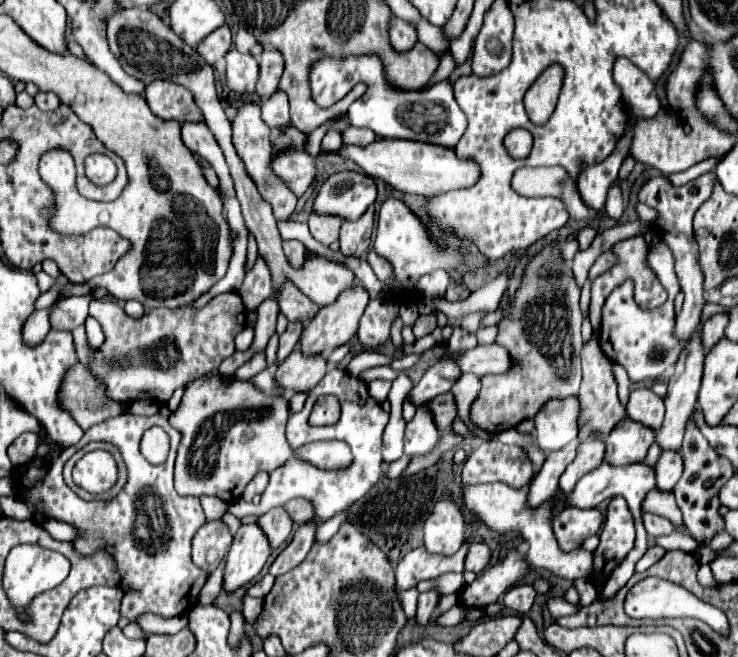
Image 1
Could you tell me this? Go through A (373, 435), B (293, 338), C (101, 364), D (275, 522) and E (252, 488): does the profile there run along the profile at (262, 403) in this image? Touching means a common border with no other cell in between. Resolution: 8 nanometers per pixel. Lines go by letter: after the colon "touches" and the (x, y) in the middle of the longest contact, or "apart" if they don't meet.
A: touches (285, 434)
B: apart
C: touches (194, 379)
D: apart
E: touches (251, 479)

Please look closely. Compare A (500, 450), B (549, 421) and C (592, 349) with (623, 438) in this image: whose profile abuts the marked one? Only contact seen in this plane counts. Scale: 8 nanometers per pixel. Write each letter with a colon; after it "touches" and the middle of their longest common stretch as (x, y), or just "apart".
A: apart
B: apart
C: touches (611, 430)

